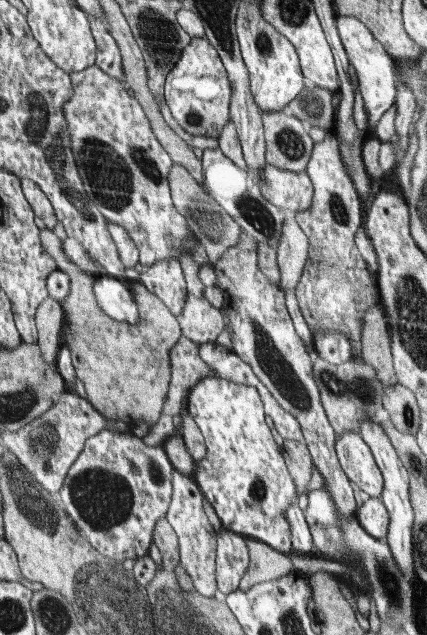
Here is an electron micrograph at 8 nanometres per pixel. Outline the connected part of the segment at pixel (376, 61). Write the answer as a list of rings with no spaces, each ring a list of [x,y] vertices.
[[[337,17],[337,31],[347,54],[350,68],[354,68],[359,89],[363,96],[368,119],[368,136],[376,128],[378,121],[389,109],[394,108],[397,98],[396,60],[385,46],[373,35],[372,31],[359,18]]]

